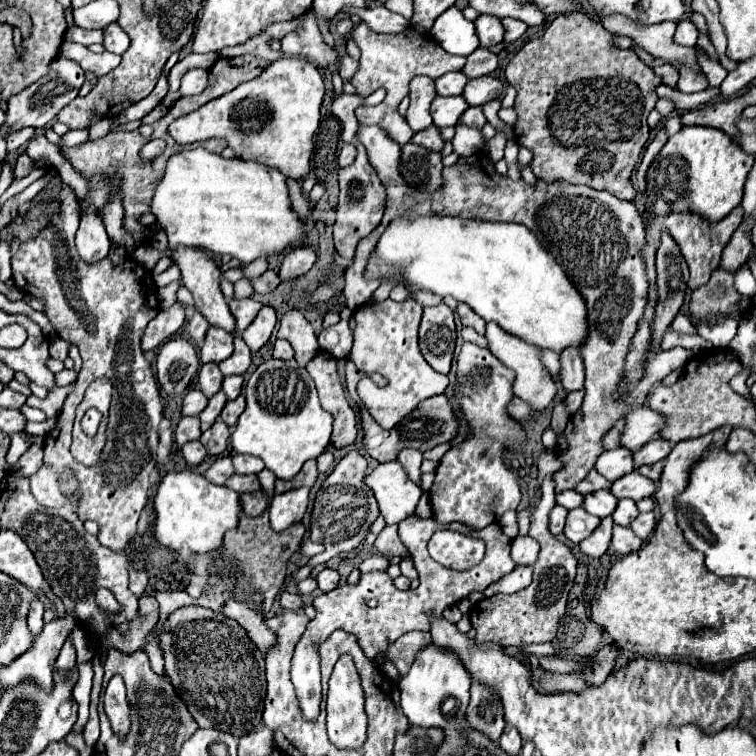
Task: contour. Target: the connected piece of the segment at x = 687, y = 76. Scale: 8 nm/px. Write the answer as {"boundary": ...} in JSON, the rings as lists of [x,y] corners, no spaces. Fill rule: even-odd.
{"boundary":[[[672,65],[680,79],[678,79],[678,91],[682,93],[696,93],[696,91],[704,91],[708,89],[708,79],[702,73],[702,77],[698,77],[698,73],[690,73],[690,69],[678,69],[678,65]]]}

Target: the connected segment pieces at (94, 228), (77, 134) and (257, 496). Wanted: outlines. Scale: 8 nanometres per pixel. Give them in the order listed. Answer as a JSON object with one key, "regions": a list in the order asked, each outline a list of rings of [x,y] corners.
{"regions":[[[[90,207],[82,209],[80,229],[76,233],[76,247],[78,247],[80,257],[86,263],[94,263],[94,261],[104,259],[112,247],[112,241],[106,235],[102,219]]],[[[82,129],[82,131],[68,131],[62,141],[60,141],[60,149],[66,149],[66,147],[74,147],[74,145],[80,145],[88,139],[88,129]]],[[[262,491],[242,493],[240,501],[242,501],[242,513],[248,515],[248,517],[258,517],[270,503],[270,499]]]]}

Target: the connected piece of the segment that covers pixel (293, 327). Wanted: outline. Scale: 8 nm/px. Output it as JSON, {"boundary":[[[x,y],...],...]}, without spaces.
{"boundary":[[[290,311],[282,317],[280,339],[290,341],[290,345],[296,351],[296,361],[302,367],[306,367],[308,361],[312,361],[314,355],[320,351],[320,345],[318,345],[318,339],[314,335],[312,325],[298,311]]]}

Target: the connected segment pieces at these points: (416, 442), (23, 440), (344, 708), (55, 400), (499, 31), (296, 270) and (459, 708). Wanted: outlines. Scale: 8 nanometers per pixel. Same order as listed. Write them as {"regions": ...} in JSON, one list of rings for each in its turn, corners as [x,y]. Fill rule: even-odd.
{"regions":[[[[352,361],[346,363],[346,387],[348,387],[348,393],[352,395],[354,403],[358,405],[364,449],[366,449],[366,453],[368,453],[372,459],[376,459],[376,461],[380,461],[380,463],[392,461],[392,459],[396,459],[398,453],[400,453],[402,449],[406,449],[406,447],[412,447],[412,449],[418,449],[418,451],[424,453],[424,451],[428,451],[428,449],[432,449],[432,447],[436,447],[436,445],[440,445],[440,443],[452,441],[452,439],[458,435],[458,417],[456,417],[454,407],[452,407],[452,403],[448,401],[446,395],[436,395],[436,397],[430,397],[430,399],[418,403],[418,407],[416,407],[410,415],[404,417],[402,425],[396,425],[396,427],[394,427],[392,431],[388,431],[388,435],[386,435],[386,431],[378,424],[375,424],[373,417],[366,413],[366,408],[360,399],[358,399],[356,385],[358,385],[358,381],[360,381],[364,375],[366,375],[366,373],[358,371]]],[[[25,432],[14,433],[11,436],[11,446],[9,448],[8,454],[6,455],[8,465],[11,468],[14,467],[14,463],[18,461],[18,457],[20,457],[22,453],[25,453],[31,445],[32,443],[28,439]]],[[[342,655],[332,671],[328,689],[328,737],[338,749],[358,749],[366,741],[366,713],[364,693],[360,687],[358,671],[348,655]]],[[[72,382],[64,387],[57,387],[51,391],[50,395],[45,399],[39,399],[34,395],[30,395],[26,403],[28,403],[30,407],[38,407],[38,409],[44,411],[48,417],[57,416],[62,409],[66,397],[74,390],[75,385],[76,382]]],[[[480,15],[476,21],[476,31],[480,37],[480,47],[492,47],[504,39],[504,27],[494,15]]],[[[302,245],[302,247],[292,249],[284,257],[284,261],[282,261],[280,279],[282,281],[298,279],[300,275],[304,275],[304,273],[310,271],[310,267],[314,265],[314,261],[316,261],[316,249],[312,245]]],[[[434,643],[426,645],[416,653],[416,659],[410,671],[400,679],[400,695],[402,695],[402,711],[412,725],[420,727],[440,727],[450,737],[450,725],[454,725],[454,713],[458,717],[466,717],[466,707],[470,699],[470,673],[458,661],[456,653],[448,649],[438,649]]]]}

